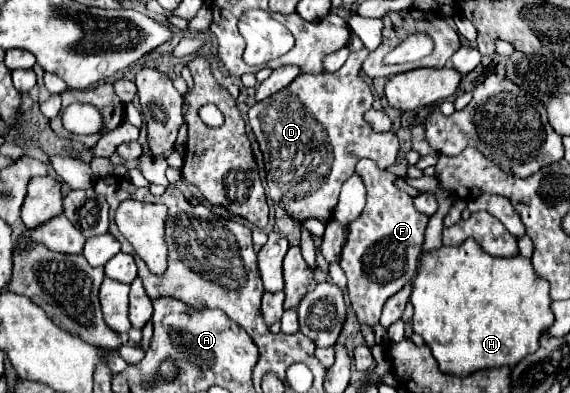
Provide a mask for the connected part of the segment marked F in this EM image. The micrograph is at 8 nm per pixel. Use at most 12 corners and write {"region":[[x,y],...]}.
{"region":[[359,160],[367,206],[341,268],[369,346],[415,278],[429,216],[397,176]]}

